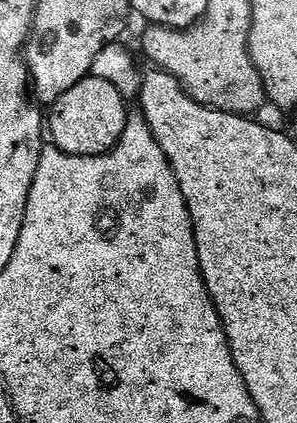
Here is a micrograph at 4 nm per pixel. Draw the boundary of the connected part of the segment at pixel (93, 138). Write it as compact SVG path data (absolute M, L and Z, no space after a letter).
M94 77L82 79L65 97L61 97L49 107L49 139L54 146L59 147L65 153L77 157L97 157L107 151L112 151L121 141L121 135L125 133L125 125L129 118L128 100L123 98L122 93L113 89L109 81L101 81Z

